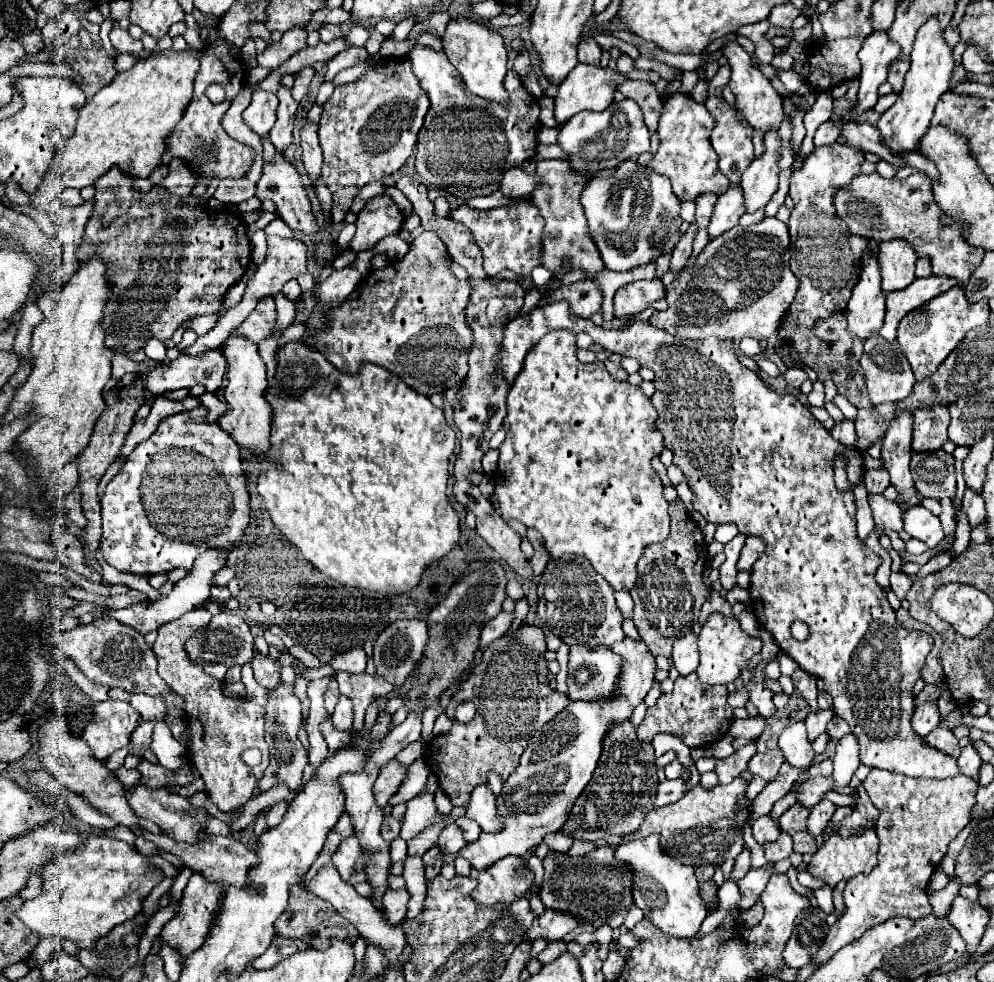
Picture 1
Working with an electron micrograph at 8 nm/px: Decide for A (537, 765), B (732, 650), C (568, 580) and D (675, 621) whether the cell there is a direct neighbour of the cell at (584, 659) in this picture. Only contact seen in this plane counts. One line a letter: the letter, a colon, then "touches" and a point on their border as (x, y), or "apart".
A: touches (612, 688)
B: apart
C: touches (590, 648)
D: apart

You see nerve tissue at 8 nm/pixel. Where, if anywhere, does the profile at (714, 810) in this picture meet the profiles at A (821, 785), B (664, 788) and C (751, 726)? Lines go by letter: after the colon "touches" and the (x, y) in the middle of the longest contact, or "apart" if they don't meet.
A: apart
B: touches (673, 801)
C: apart

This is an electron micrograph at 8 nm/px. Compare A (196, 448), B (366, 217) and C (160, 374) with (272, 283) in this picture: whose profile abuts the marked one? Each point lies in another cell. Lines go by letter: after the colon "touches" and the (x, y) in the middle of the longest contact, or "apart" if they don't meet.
A: apart
B: apart
C: touches (201, 356)

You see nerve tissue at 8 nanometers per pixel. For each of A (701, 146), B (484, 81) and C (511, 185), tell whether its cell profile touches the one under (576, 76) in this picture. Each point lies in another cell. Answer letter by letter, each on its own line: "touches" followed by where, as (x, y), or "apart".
A: apart
B: apart
C: apart

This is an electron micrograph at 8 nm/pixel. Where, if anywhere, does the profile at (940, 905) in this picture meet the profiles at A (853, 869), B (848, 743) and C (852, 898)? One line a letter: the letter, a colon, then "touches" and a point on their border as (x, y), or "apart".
A: apart
B: apart
C: touches (930, 904)

